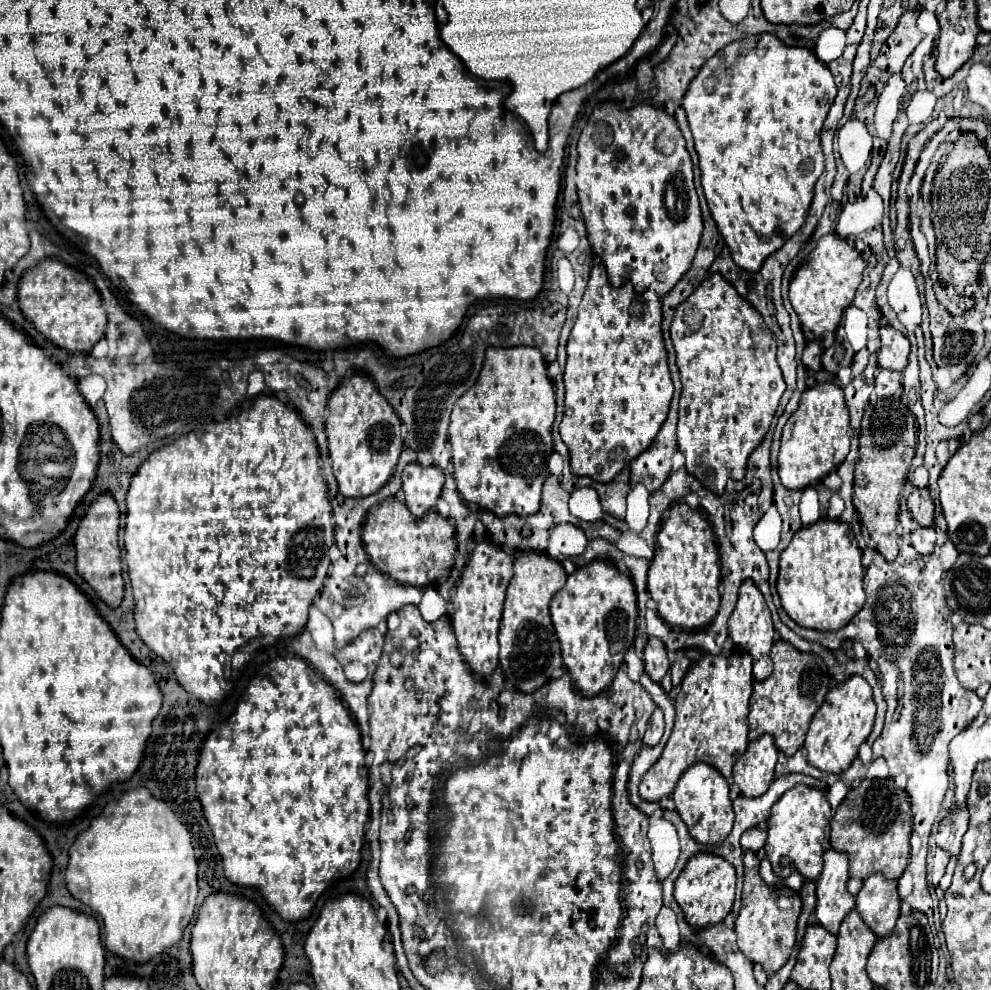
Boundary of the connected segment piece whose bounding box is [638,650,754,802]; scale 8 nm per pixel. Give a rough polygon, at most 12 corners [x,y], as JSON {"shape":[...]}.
{"shape":[[706,656],[682,680],[660,760],[638,790],[672,796],[748,748],[752,658]]}

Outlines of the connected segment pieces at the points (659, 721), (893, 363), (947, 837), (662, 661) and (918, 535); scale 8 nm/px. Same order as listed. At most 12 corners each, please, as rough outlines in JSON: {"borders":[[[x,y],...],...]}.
{"borders":[[[662,710],[648,720],[642,742],[652,748],[664,734]],[[892,326],[880,328],[880,368],[902,372],[908,338]],[[954,804],[940,820],[936,842],[960,854],[968,808]],[[650,638],[644,648],[646,674],[662,682],[670,662],[660,640]],[[918,528],[912,546],[924,556],[936,546],[934,528]]]}

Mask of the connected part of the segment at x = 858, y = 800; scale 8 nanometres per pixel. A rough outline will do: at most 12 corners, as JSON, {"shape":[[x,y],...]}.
{"shape":[[890,778],[862,780],[830,822],[850,878],[908,866],[910,802]]}

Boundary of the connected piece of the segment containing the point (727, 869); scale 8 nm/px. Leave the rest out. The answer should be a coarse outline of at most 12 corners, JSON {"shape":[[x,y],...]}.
{"shape":[[696,854],[678,876],[674,898],[700,930],[734,904],[732,864]]}

